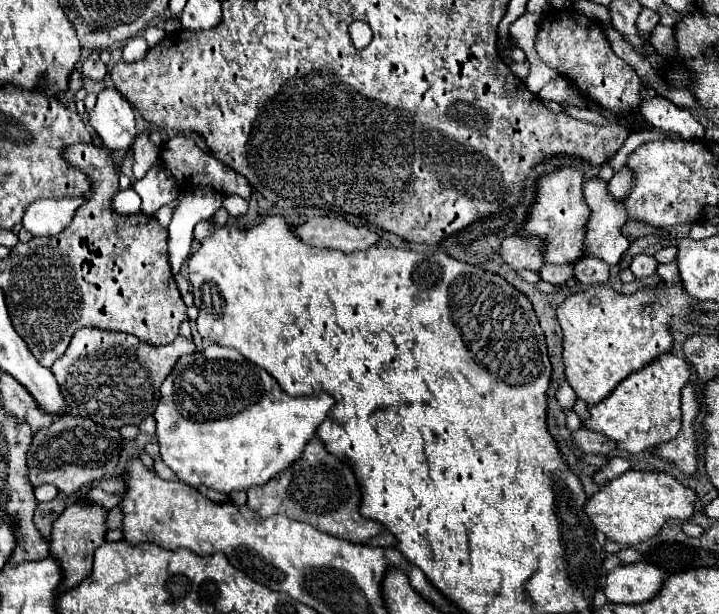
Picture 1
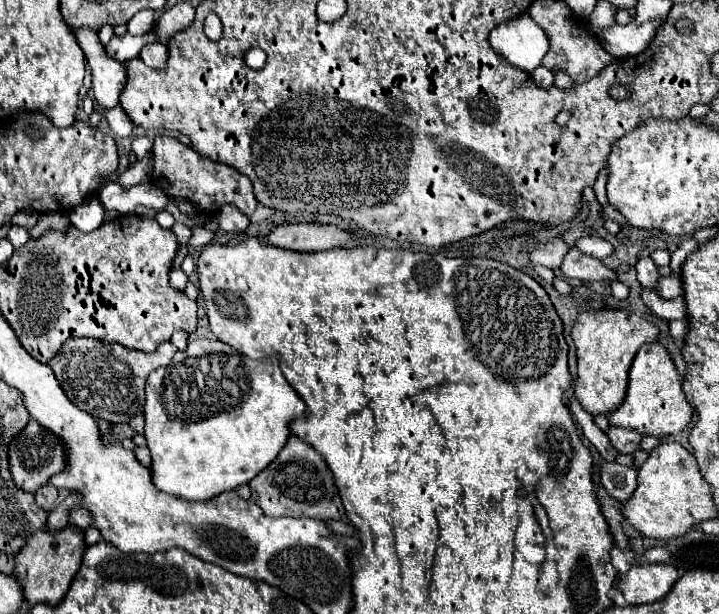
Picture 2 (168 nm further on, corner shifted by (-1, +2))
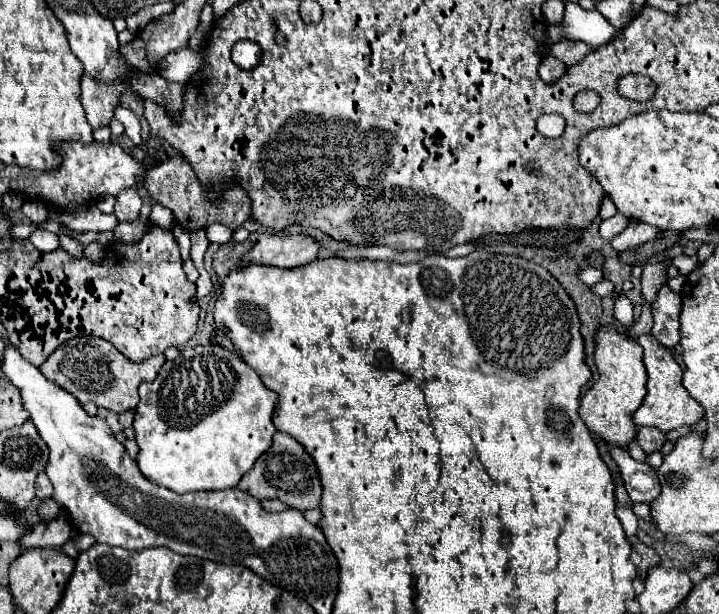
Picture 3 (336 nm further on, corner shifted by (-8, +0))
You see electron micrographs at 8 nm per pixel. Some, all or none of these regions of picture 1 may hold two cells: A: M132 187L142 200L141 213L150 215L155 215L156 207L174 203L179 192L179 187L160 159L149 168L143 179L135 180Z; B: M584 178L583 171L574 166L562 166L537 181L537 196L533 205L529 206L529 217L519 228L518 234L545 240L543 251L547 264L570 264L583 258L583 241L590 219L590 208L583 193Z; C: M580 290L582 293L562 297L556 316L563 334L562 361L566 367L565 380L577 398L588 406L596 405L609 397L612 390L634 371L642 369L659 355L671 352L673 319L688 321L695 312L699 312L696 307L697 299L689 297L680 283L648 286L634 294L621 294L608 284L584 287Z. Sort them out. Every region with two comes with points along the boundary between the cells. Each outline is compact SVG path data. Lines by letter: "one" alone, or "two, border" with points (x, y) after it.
A: one
B: one
C: one

